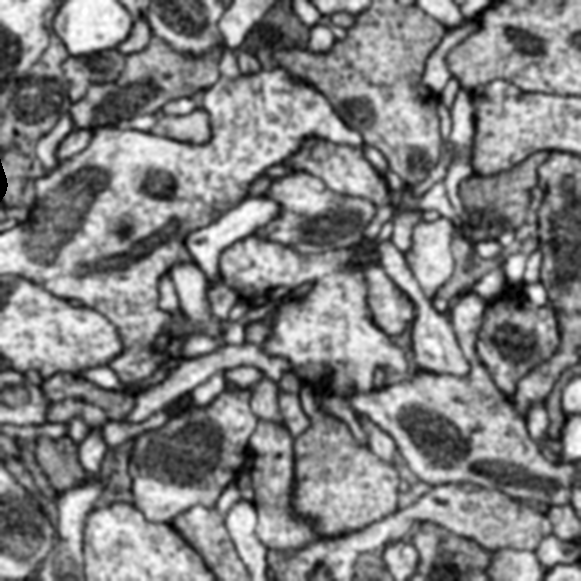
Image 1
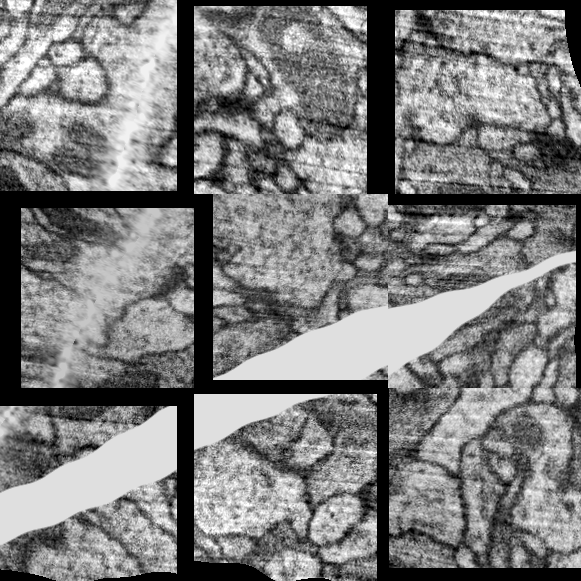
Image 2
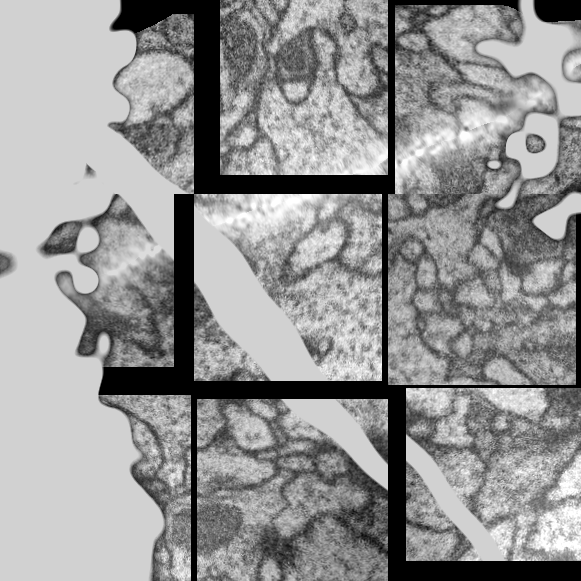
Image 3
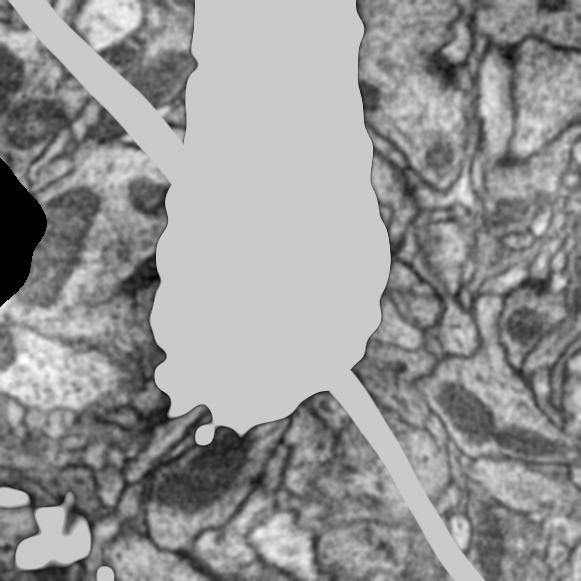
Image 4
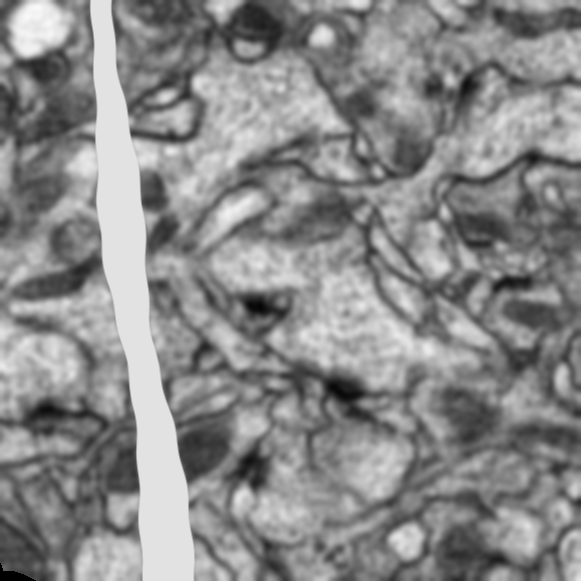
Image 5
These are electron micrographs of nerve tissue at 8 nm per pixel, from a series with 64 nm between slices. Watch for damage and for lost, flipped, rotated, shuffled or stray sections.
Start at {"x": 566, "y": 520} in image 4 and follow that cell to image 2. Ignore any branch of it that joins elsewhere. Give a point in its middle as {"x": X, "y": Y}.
{"x": 420, "y": 498}

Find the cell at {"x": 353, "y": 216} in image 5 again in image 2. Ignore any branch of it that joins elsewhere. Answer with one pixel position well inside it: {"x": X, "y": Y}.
{"x": 287, "y": 180}

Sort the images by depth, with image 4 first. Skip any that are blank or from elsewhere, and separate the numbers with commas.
4, 1, 5, 3, 2

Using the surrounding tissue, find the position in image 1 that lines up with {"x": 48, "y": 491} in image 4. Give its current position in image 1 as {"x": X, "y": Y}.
{"x": 23, "y": 450}

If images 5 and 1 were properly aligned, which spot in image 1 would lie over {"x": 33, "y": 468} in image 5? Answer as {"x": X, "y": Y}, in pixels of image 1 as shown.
{"x": 56, "y": 431}

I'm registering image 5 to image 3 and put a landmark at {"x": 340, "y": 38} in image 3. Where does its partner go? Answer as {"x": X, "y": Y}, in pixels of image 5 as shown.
{"x": 313, "y": 4}

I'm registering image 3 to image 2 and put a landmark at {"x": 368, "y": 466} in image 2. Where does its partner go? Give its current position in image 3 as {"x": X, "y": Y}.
{"x": 522, "y": 487}

